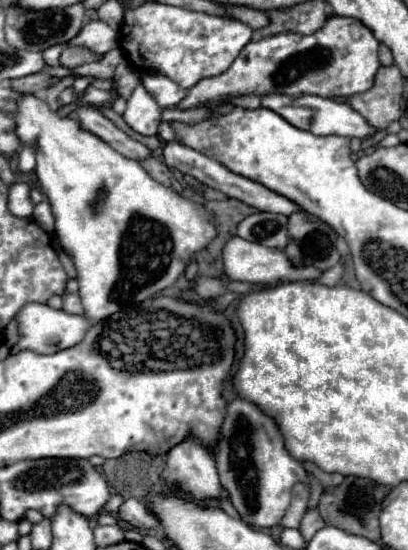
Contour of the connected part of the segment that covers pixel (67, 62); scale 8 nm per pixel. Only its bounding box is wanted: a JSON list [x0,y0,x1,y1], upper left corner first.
[61,47,99,67]

